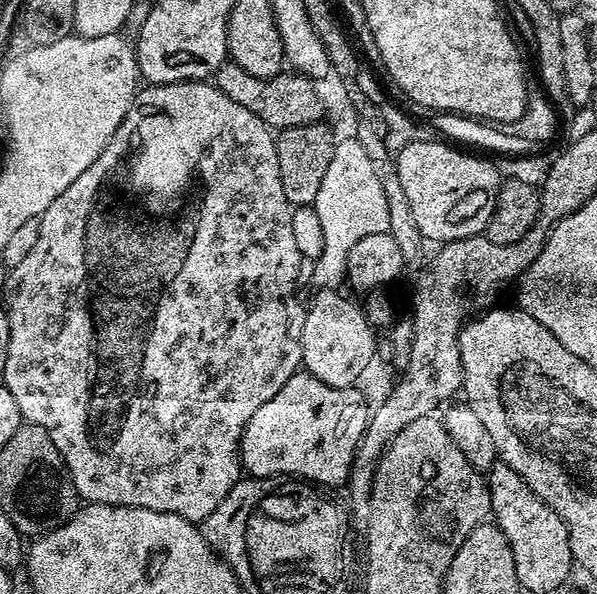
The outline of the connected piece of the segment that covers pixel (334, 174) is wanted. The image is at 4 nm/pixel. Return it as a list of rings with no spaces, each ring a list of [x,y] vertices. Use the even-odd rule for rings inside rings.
[[[357,139],[340,140],[337,143],[335,153],[331,157],[331,165],[327,165],[327,173],[323,176],[323,182],[319,184],[319,197],[315,197],[315,201],[311,204],[313,211],[319,217],[319,225],[323,225],[323,253],[318,259],[312,260],[311,267],[313,267],[313,283],[314,288],[317,289],[337,289],[346,282],[347,279],[347,257],[351,253],[351,249],[355,249],[358,241],[363,241],[363,237],[375,237],[375,233],[386,233],[390,230],[389,227],[389,199],[385,196],[385,187],[381,184],[381,179],[377,176],[377,171],[373,168],[373,163],[369,160],[369,155],[365,152],[365,147]]]

